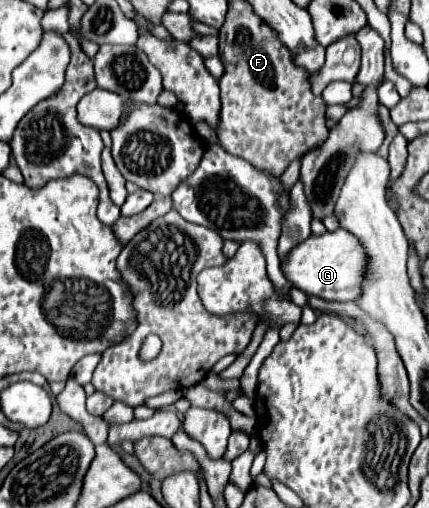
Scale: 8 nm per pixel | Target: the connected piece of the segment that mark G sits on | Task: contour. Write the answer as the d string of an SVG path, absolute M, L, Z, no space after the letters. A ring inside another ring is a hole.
M337 229L333 233L309 235L305 241L295 245L285 259L281 259L281 271L285 279L305 291L325 301L355 301L359 297L359 285L365 271L365 251L349 231Z

